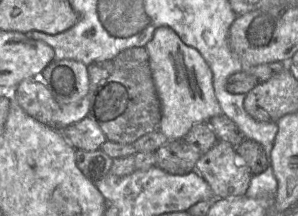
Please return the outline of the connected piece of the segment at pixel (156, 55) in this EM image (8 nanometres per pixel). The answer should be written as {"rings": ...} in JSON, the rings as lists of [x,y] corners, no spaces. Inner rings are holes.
{"rings":[[[168,26],[157,28],[145,48],[161,103],[159,129],[170,141],[184,139],[194,124],[207,122],[222,114],[214,92],[212,71],[199,51],[183,43],[178,34]]]}

